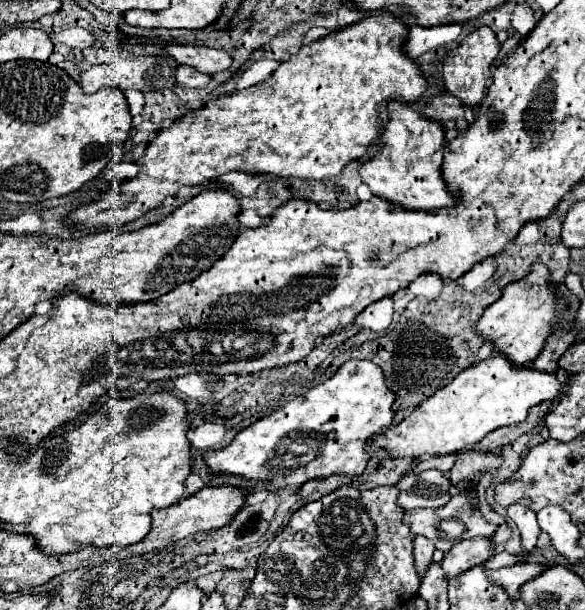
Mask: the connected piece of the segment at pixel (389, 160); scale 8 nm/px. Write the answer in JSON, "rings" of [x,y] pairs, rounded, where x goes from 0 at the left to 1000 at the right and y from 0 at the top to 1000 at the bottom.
{"rings":[[[672,162],[662,172],[665,202],[651,221],[644,251],[614,277],[617,293],[631,303],[634,316],[658,323],[696,343],[754,343],[774,333],[754,287],[761,218],[747,198],[723,192],[692,166]]]}

